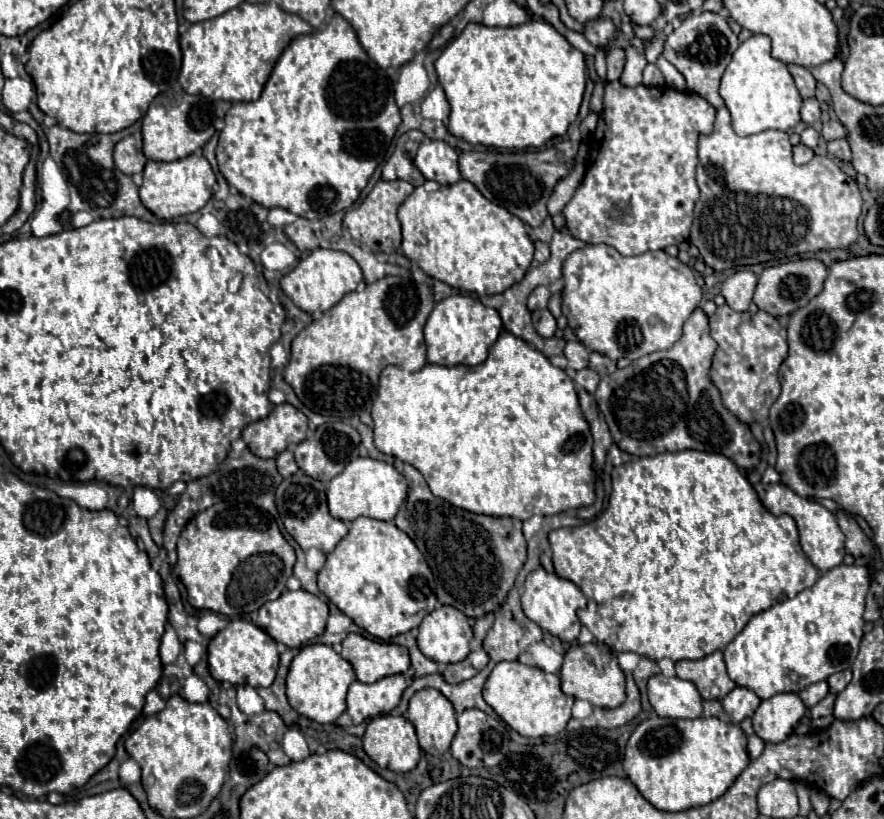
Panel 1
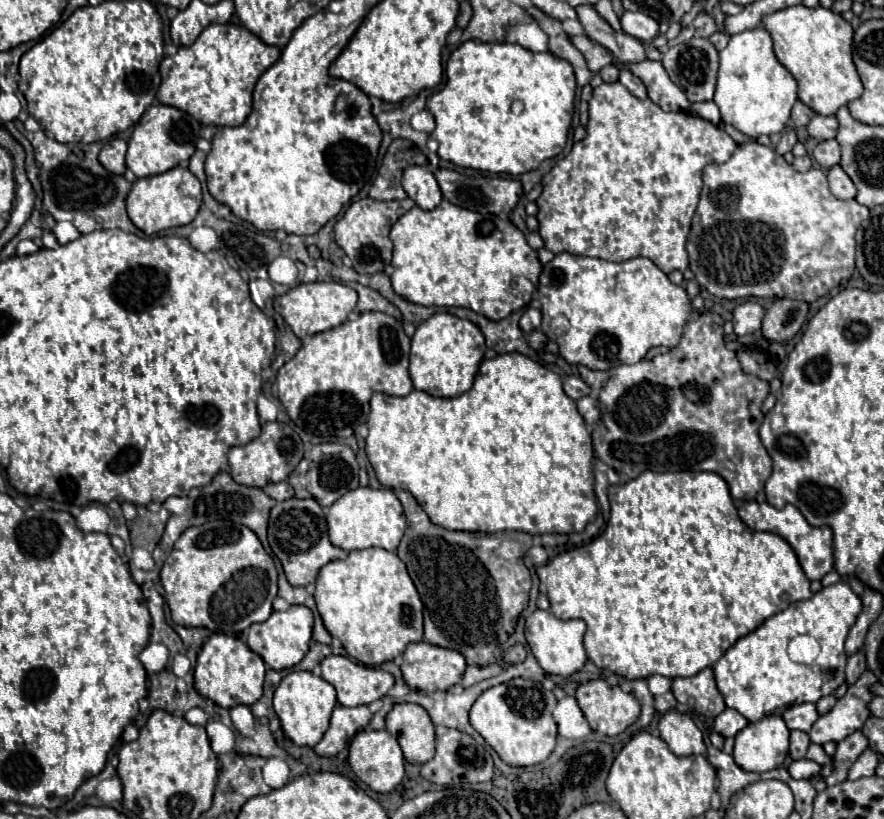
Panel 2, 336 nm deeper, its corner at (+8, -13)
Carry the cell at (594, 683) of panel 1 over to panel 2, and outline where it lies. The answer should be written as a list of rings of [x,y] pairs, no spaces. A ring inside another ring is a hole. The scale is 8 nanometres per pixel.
[[[592,679],[578,685],[576,701],[590,727],[604,735],[622,733],[640,715],[636,697],[604,679]]]

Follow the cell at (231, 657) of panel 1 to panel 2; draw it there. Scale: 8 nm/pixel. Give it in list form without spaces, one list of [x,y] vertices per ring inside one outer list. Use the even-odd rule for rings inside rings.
[[[214,633],[198,653],[198,663],[194,669],[194,687],[202,697],[212,699],[220,707],[232,709],[236,705],[252,705],[262,697],[264,673],[264,661],[246,643],[242,643],[238,637]]]

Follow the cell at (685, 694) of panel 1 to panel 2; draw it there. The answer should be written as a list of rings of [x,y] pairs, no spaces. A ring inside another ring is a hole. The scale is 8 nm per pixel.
[[[678,709],[666,711],[660,717],[658,731],[674,755],[682,757],[682,755],[704,755],[706,753],[702,731],[694,725],[690,715]]]

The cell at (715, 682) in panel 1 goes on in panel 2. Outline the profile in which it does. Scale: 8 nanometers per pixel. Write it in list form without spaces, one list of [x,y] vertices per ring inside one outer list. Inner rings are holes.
[[[704,669],[692,677],[676,677],[672,679],[672,693],[678,703],[688,705],[700,715],[716,717],[726,709],[726,703],[716,689],[712,669]]]

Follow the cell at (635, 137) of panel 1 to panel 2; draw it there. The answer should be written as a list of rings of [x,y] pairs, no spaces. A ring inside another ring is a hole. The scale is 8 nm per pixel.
[[[602,83],[600,87],[594,89],[594,95],[590,99],[590,121],[586,127],[586,137],[576,143],[572,147],[572,151],[560,159],[552,171],[548,175],[544,175],[542,183],[544,183],[544,191],[538,197],[536,205],[538,205],[538,221],[540,221],[540,237],[544,239],[544,247],[552,253],[572,253],[572,255],[586,255],[586,257],[600,257],[612,263],[622,263],[634,257],[646,257],[650,259],[656,267],[660,267],[664,273],[670,273],[674,269],[684,271],[688,267],[688,253],[686,253],[686,237],[690,231],[690,223],[692,223],[692,215],[696,211],[698,205],[698,195],[702,189],[702,169],[708,163],[724,163],[730,159],[732,151],[734,151],[736,143],[716,125],[712,125],[710,121],[692,115],[688,111],[662,111],[656,103],[652,103],[650,99],[636,99],[622,83]]]

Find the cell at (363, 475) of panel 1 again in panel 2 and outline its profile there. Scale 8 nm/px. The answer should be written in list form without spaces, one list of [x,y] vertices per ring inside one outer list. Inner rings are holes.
[[[356,487],[356,491],[348,491],[328,509],[326,521],[328,521],[330,541],[346,551],[366,549],[366,547],[382,547],[394,551],[406,529],[406,517],[402,505],[392,489]]]

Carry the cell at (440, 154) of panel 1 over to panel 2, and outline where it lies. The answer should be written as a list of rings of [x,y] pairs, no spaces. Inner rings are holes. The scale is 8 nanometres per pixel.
[[[412,165],[404,169],[402,187],[410,199],[416,201],[422,209],[434,209],[442,201],[440,185],[432,171],[426,165]]]

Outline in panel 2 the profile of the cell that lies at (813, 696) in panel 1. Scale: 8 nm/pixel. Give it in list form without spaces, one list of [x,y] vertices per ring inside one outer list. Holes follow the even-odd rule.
[[[800,703],[800,705],[792,705],[784,711],[782,719],[786,721],[788,729],[800,729],[800,731],[810,731],[810,727],[816,723],[818,719],[818,711],[814,703]]]

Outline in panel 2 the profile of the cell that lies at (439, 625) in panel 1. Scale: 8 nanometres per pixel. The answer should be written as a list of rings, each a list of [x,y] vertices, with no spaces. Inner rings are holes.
[[[428,641],[410,643],[402,655],[402,675],[410,689],[446,691],[460,683],[464,669],[464,655]]]

